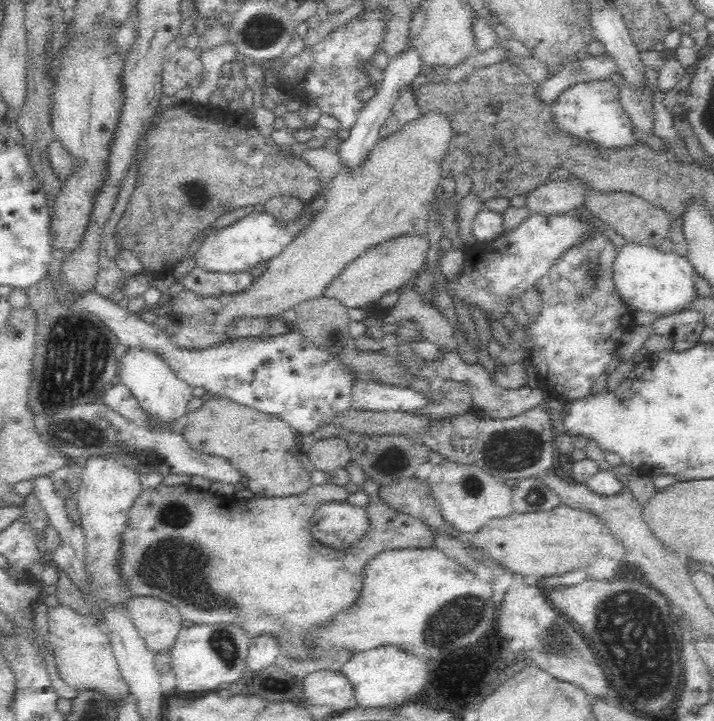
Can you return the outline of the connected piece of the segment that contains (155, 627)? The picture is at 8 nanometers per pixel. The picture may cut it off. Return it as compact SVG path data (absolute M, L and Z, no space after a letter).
M157 595L135 596L130 601L128 615L154 653L168 653L183 629L181 611Z

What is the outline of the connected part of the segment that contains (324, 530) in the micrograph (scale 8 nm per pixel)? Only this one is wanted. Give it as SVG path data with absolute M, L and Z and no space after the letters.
M324 500L314 506L310 524L319 541L328 546L348 546L366 530L366 509L350 500Z

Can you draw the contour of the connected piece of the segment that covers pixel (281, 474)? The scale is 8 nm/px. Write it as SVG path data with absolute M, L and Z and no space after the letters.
M213 394L200 407L185 414L185 429L181 432L194 450L227 458L247 481L249 490L258 497L288 497L302 494L311 486L310 476L300 467L300 450L297 434L292 425L276 414L266 414L253 406L246 406L228 396Z

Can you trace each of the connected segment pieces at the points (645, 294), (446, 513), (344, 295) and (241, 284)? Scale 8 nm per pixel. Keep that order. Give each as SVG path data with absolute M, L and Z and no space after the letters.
M627 241L616 248L610 280L622 302L635 315L641 310L648 312L670 312L676 306L686 304L694 297L692 277L695 269L686 257L676 252L664 252L660 246L648 243Z
M442 460L432 465L432 469L424 480L427 496L434 501L438 516L454 531L462 534L474 534L480 526L484 526L490 518L513 512L510 502L510 487L503 480L487 474L481 466Z
M402 234L377 244L350 262L323 294L341 299L348 308L370 307L387 292L398 291L407 285L418 271L426 268L428 248L427 234Z
M198 267L181 280L188 290L205 297L239 293L246 290L255 279L250 271L237 271L234 273L204 271Z

